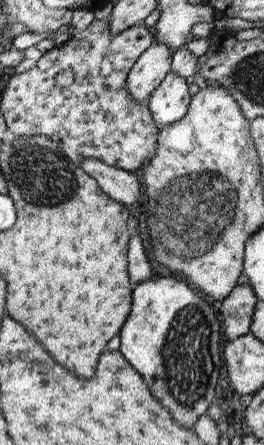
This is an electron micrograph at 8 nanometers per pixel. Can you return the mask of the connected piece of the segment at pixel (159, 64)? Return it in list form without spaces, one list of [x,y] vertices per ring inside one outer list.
[[[153,41],[128,70],[124,87],[127,95],[138,105],[148,102],[154,88],[170,71],[172,53],[166,45]]]

